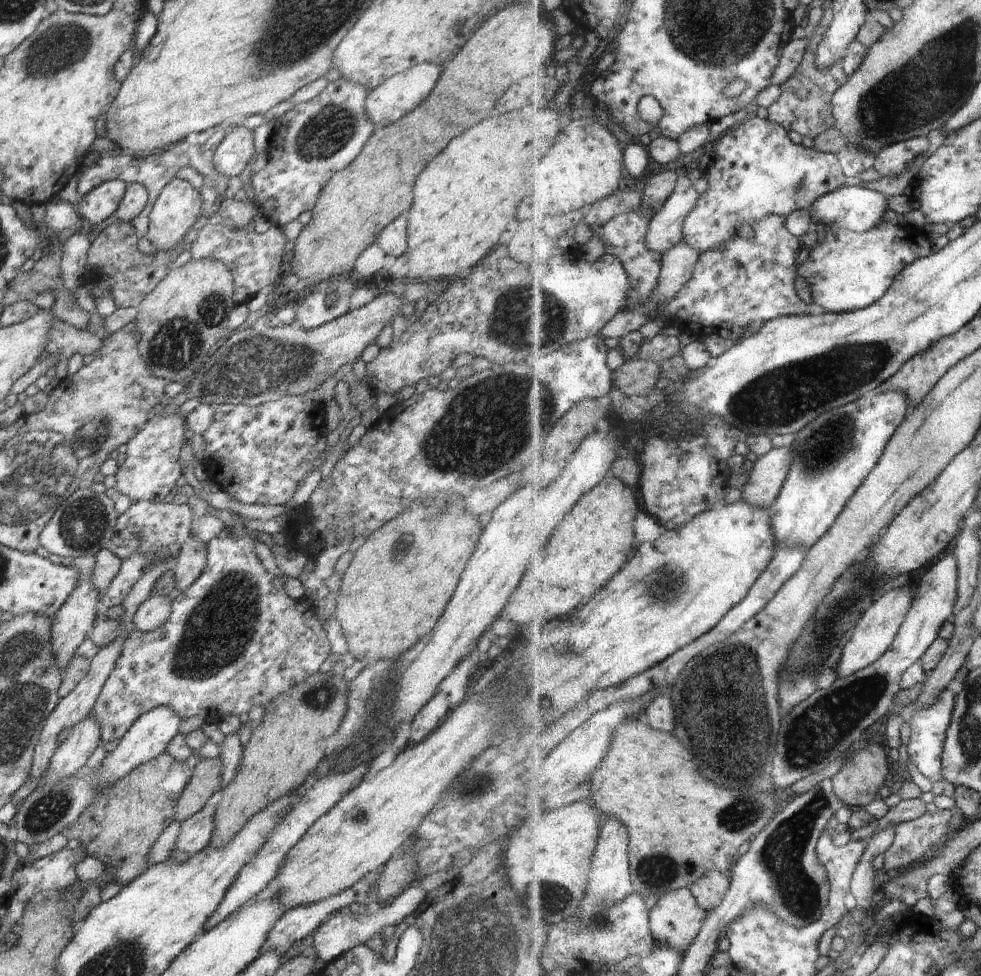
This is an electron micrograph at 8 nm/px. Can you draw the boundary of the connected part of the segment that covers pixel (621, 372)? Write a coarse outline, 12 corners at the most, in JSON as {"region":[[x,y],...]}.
{"region":[[626,360],[614,376],[626,398],[657,390],[662,370],[656,362]]}

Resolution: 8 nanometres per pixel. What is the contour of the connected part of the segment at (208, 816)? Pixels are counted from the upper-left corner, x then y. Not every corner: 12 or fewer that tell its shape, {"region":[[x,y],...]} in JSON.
{"region":[[215,808],[180,824],[172,851],[196,855],[210,846]]}

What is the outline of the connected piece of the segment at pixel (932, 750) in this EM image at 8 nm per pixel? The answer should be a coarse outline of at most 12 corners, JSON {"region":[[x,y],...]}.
{"region":[[946,690],[917,709],[903,749],[932,783],[945,780],[943,755],[957,696]]}

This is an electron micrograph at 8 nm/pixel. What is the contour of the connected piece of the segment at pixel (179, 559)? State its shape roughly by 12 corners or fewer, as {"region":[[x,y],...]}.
{"region":[[190,537],[175,556],[175,588],[194,585],[207,564],[205,542]]}

